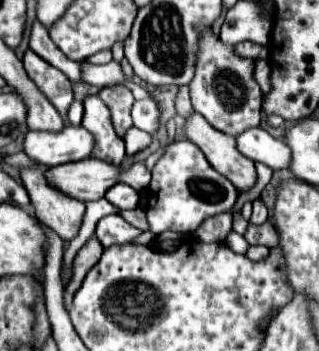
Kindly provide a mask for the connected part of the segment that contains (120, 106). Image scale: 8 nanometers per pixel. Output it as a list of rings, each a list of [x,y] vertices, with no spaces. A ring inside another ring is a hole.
[[[107,86],[107,88],[101,88],[97,92],[97,96],[107,104],[107,108],[111,110],[111,122],[113,122],[113,128],[115,132],[123,138],[125,132],[133,126],[133,120],[131,120],[131,106],[135,102],[131,90],[127,86]]]

